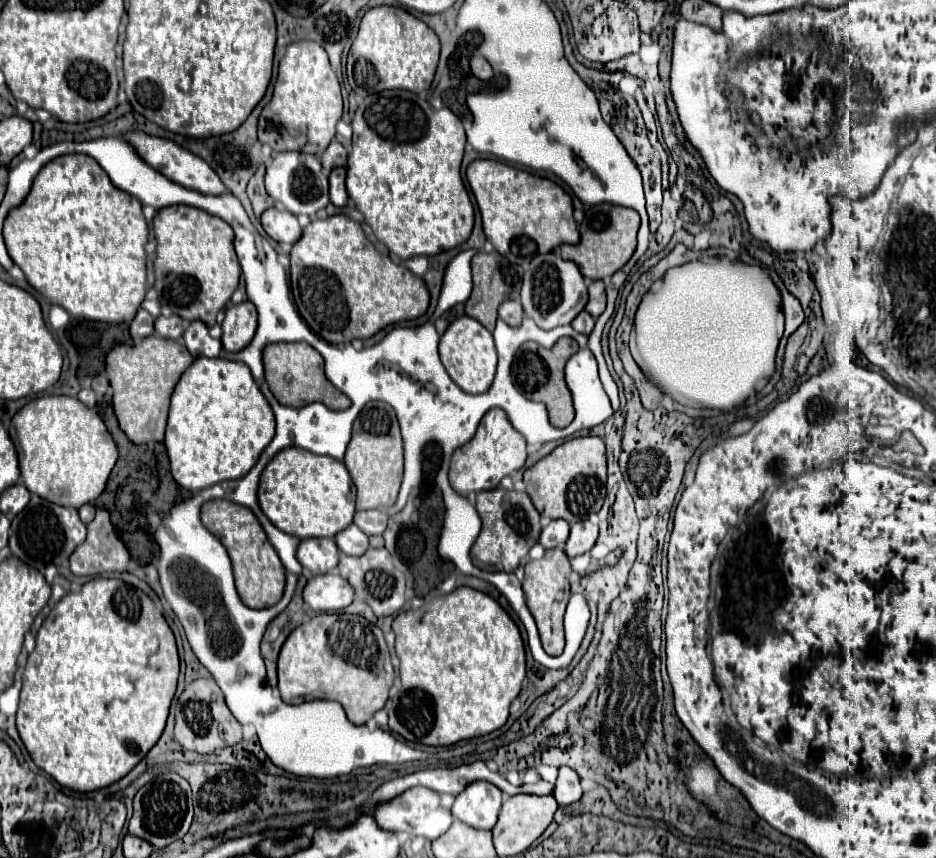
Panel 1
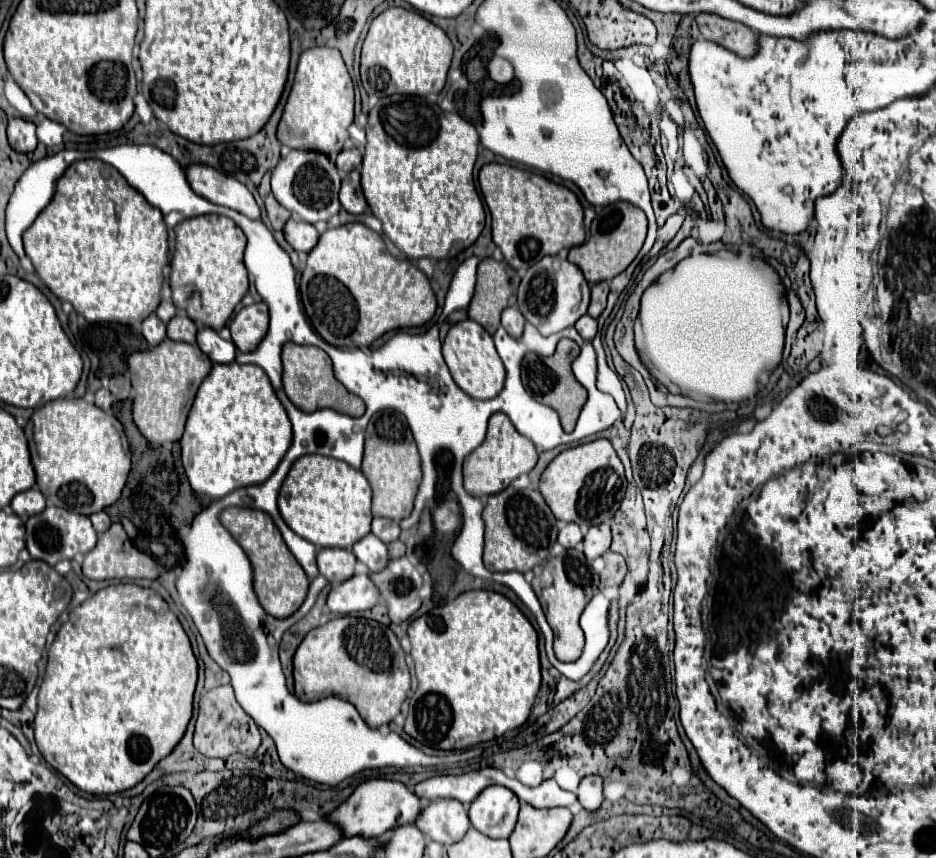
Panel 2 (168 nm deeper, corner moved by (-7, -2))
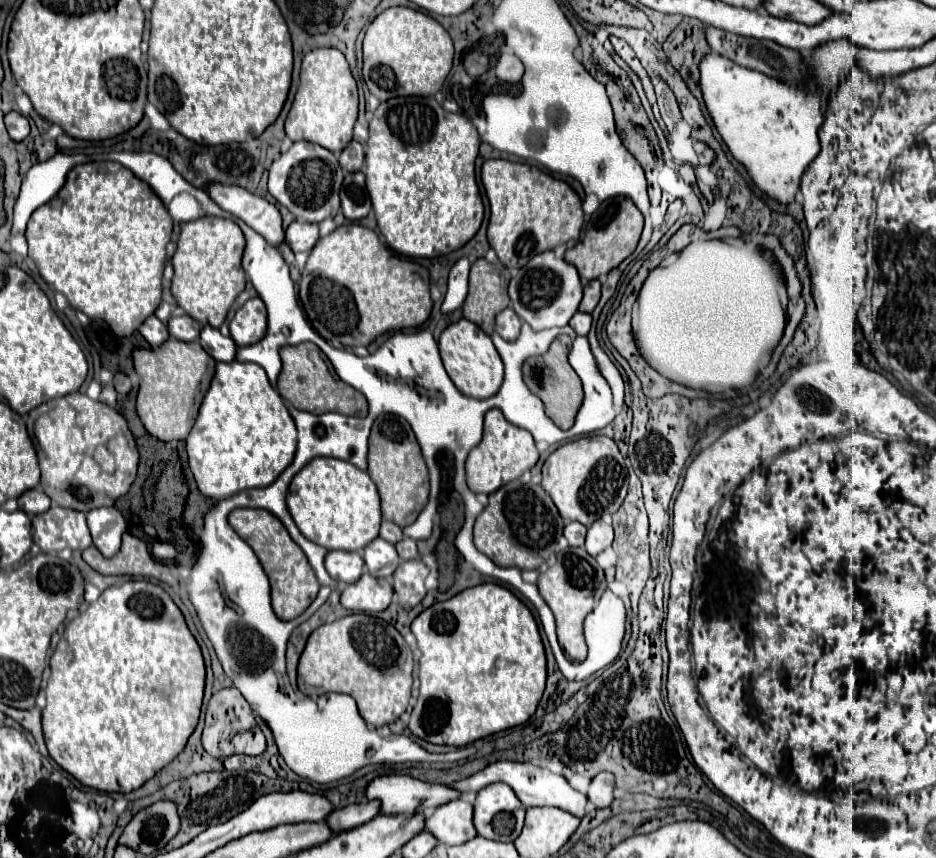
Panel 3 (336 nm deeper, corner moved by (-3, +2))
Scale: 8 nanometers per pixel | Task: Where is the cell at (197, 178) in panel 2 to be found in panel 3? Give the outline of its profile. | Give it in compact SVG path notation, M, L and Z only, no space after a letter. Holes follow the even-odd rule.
M211 182L207 186L207 194L217 206L245 220L245 224L259 232L267 242L275 246L283 242L281 216L275 204L247 192L241 186L229 186L221 182Z

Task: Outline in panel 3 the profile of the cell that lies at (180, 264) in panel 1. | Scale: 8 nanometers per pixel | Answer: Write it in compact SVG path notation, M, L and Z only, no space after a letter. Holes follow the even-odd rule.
M203 216L191 222L181 224L181 234L177 242L177 252L173 256L173 280L171 280L171 294L189 316L193 316L197 322L209 324L213 328L219 328L223 320L227 318L227 312L235 298L245 290L245 272L241 268L241 254L245 248L245 238L241 228L227 218L213 218L213 216Z

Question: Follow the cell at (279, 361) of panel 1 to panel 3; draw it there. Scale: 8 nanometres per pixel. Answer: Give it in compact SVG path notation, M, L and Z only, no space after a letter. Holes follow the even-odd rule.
M303 342L297 346L283 346L279 354L283 360L283 370L277 380L277 390L297 410L307 410L311 414L339 412L339 414L361 416L361 418L367 416L365 396L339 380L333 366L325 360L323 352L313 342ZM325 370L327 370L327 374L325 374Z

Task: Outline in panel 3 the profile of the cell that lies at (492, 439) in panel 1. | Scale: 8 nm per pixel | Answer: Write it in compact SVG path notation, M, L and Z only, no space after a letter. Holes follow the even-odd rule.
M493 408L485 414L485 430L483 430L483 440L469 452L465 470L467 470L467 486L477 494L485 492L491 494L501 484L507 484L509 480L519 478L525 470L533 468L539 458L539 452L535 448L533 436L527 430L521 430L513 426L511 422L505 420L503 412Z

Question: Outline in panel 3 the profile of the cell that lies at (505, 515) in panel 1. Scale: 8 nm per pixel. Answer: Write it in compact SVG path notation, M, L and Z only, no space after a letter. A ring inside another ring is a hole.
M513 480L489 494L489 504L475 520L475 546L497 566L517 566L537 570L551 554L551 544L563 534L563 520L549 498L537 484Z

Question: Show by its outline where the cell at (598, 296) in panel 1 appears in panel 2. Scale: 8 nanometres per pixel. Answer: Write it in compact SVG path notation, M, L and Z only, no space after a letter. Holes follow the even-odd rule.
M599 282L591 288L591 304L589 304L589 310L587 314L597 318L603 310L605 310L605 304L607 304L607 294L609 294L609 286L607 282Z

